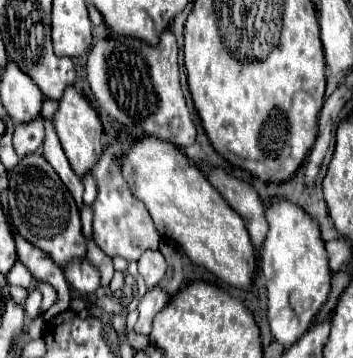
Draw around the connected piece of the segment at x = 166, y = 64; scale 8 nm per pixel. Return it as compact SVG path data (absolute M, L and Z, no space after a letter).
M167 29L157 47L143 41L113 35L97 41L87 59L87 81L97 103L125 127L169 139L179 147L195 141L195 125L189 117L185 97L179 85L179 47L175 35Z

